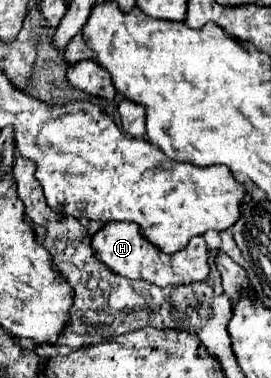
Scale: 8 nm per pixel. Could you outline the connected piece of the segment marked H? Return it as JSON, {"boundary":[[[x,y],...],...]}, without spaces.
{"boundary":[[[108,222],[98,234],[92,238],[94,252],[100,254],[100,262],[106,264],[112,272],[126,276],[126,278],[140,278],[152,282],[156,286],[170,286],[170,284],[190,284],[200,282],[208,276],[208,246],[202,236],[196,236],[188,242],[188,246],[174,254],[164,254],[160,248],[144,240],[140,236],[138,224],[132,222]]]}

